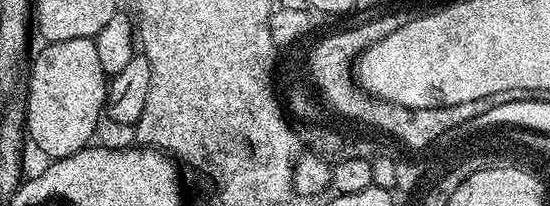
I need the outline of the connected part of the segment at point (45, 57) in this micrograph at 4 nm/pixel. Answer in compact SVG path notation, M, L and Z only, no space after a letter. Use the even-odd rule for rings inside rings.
M91 37L51 41L40 47L42 49L38 53L36 50L27 69L27 96L25 97L27 137L28 140L39 143L40 148L46 151L51 159L75 155L94 140L93 132L96 131L97 124L103 121L107 75L99 63L99 55L95 51L95 43Z

